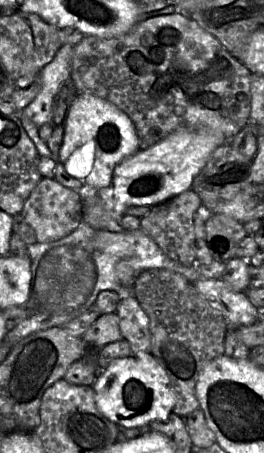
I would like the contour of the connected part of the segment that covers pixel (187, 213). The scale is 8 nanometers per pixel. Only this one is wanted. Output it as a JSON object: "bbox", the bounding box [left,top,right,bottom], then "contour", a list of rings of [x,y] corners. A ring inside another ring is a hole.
{"bbox":[140,189,200,266],"contour":[[[191,189],[187,190],[151,207],[149,213],[140,219],[140,228],[170,259],[184,266],[196,266],[194,215],[200,207],[199,196]]]}

